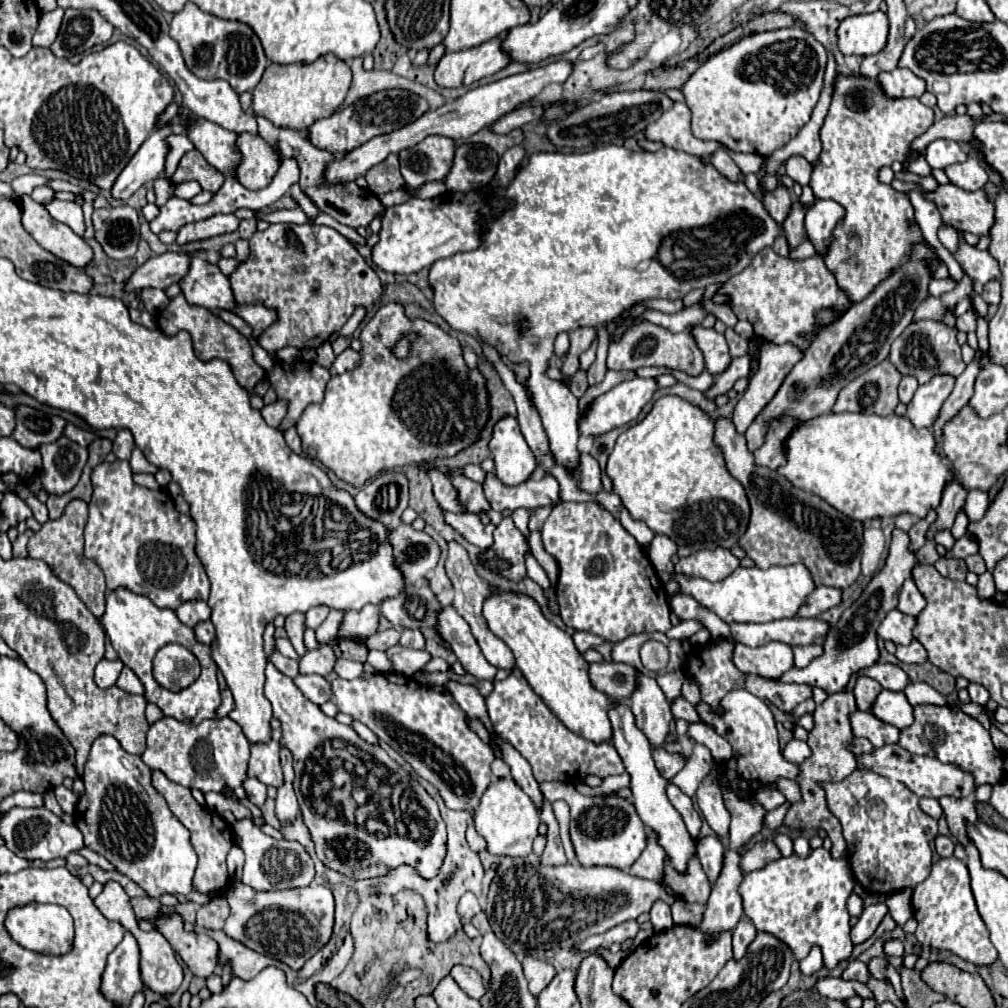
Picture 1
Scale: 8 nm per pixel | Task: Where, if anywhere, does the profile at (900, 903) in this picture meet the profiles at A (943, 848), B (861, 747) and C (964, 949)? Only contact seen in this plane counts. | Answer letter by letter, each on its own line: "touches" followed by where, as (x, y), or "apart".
A: apart
B: apart
C: touches (910, 903)

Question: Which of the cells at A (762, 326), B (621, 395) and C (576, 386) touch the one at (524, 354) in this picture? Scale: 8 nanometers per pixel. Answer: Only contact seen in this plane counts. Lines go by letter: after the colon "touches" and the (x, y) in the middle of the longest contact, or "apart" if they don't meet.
A: touches (748, 265)
B: touches (578, 426)
C: touches (571, 390)

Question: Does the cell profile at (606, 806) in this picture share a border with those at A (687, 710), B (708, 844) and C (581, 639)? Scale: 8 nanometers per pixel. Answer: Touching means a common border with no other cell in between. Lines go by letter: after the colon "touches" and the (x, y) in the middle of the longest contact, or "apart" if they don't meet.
A: apart
B: apart
C: apart

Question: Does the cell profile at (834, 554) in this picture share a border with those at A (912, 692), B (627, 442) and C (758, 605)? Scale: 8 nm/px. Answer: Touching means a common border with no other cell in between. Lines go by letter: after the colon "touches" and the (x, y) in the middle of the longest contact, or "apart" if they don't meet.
A: apart
B: touches (733, 477)
C: touches (790, 565)

